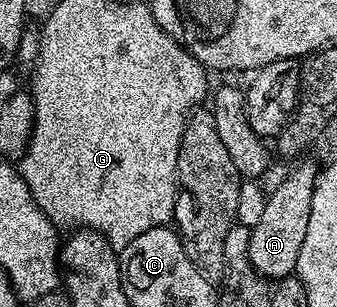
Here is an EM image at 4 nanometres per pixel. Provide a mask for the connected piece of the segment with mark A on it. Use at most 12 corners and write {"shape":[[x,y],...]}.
{"shape":[[298,166],[249,231],[253,271],[295,273],[319,169]]}

